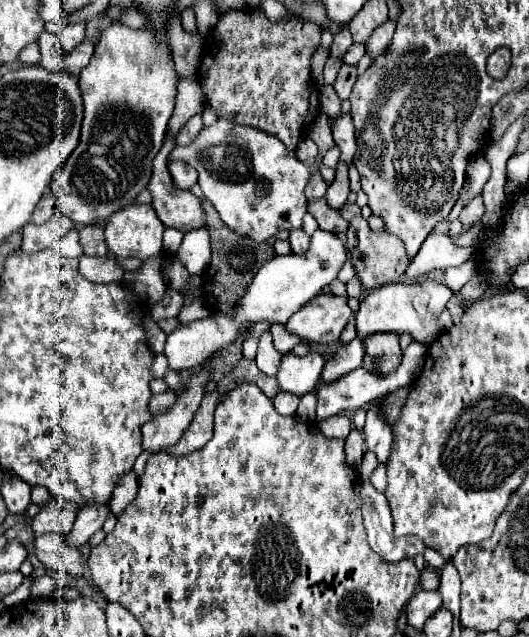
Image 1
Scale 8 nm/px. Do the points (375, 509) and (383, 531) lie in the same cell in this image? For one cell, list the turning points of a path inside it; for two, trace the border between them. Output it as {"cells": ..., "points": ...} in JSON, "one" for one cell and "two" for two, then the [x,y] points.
{"cells":"one","points":[[375,521]]}

